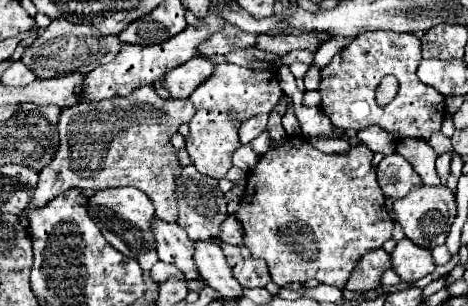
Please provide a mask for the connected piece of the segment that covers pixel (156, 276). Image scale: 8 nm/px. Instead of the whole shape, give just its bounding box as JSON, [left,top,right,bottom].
[151,261,185,285]

